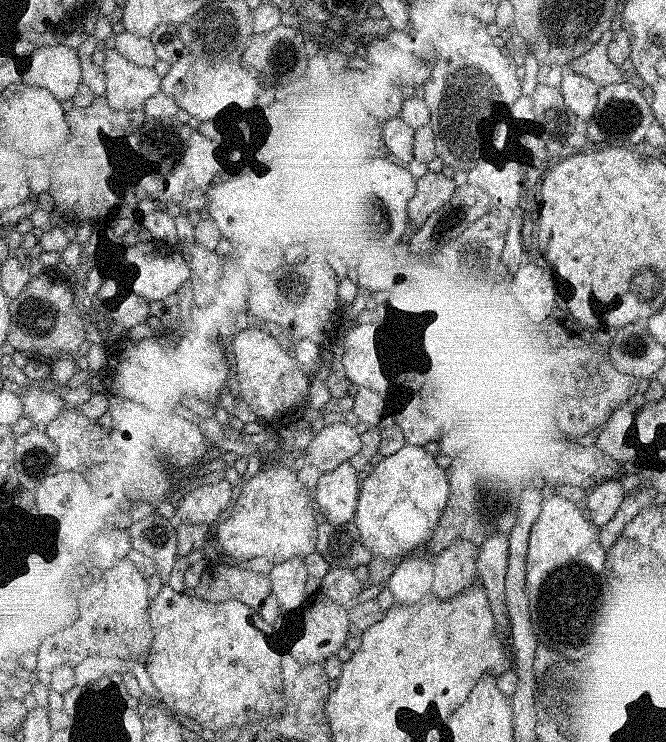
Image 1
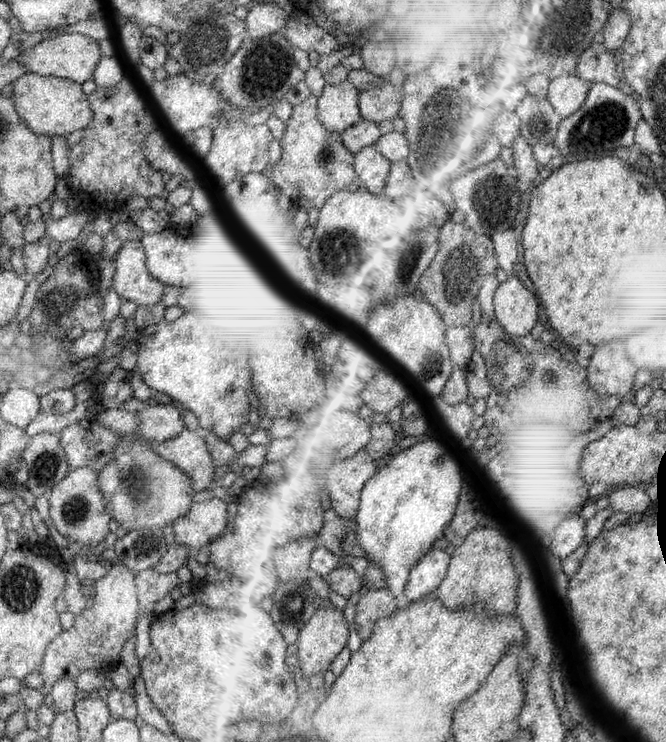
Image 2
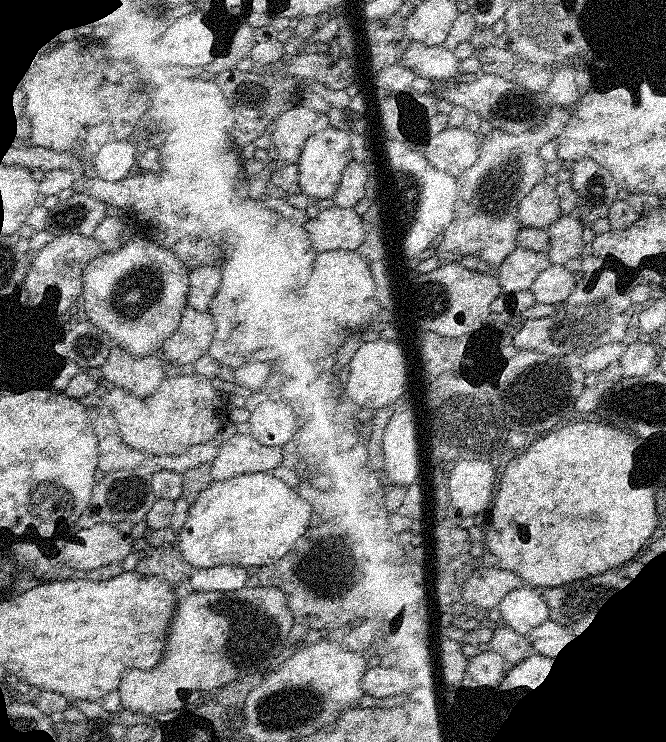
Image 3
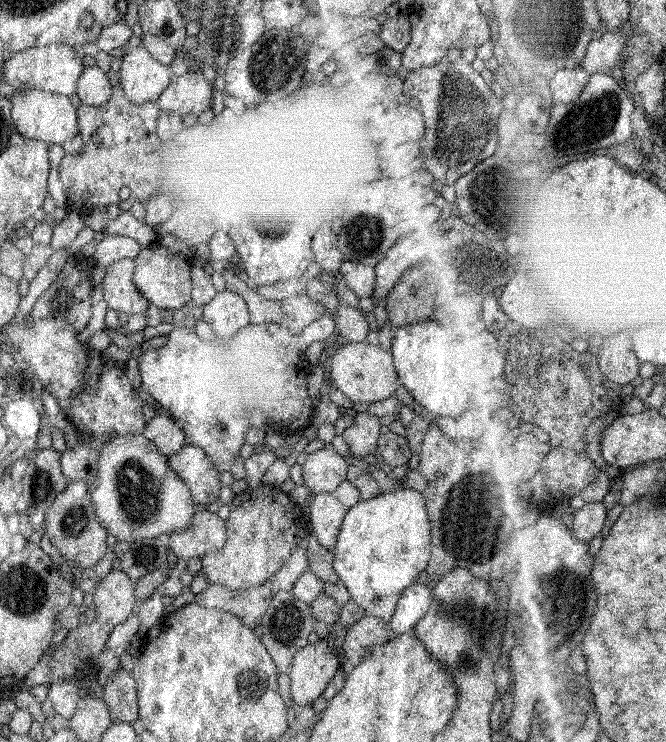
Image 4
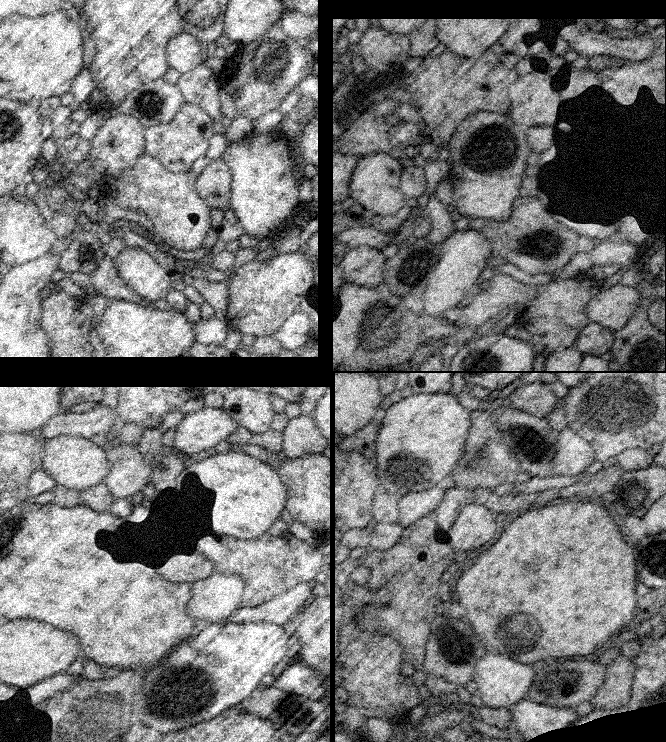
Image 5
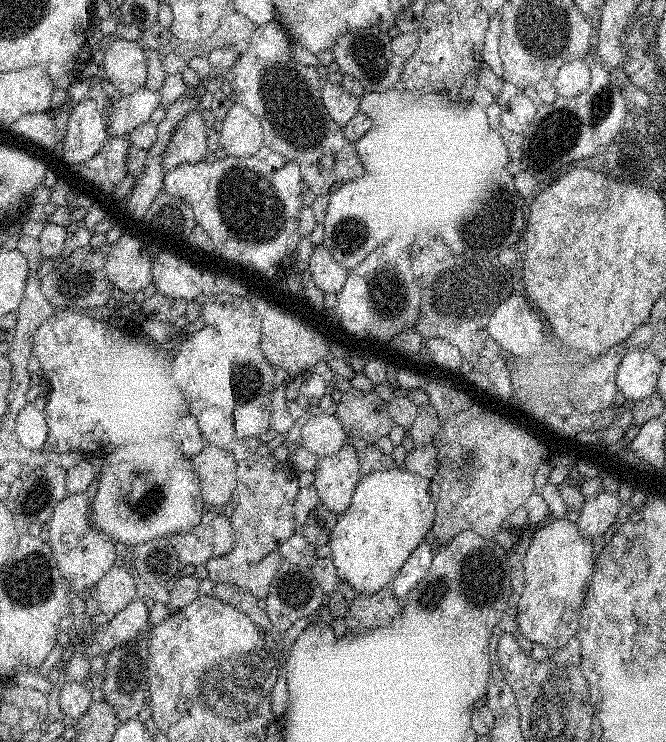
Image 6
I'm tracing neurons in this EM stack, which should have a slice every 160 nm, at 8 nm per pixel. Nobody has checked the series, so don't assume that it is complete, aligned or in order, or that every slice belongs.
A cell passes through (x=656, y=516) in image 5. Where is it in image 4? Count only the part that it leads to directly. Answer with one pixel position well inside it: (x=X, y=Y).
(x=567, y=85)

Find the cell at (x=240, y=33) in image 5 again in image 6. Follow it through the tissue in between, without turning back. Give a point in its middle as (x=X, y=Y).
(x=0, y=286)

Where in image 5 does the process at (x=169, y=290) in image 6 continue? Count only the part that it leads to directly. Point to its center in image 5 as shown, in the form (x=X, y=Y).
(x=374, y=185)

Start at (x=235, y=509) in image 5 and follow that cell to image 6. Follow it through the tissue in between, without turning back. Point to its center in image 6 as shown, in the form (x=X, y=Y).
(x=391, y=512)

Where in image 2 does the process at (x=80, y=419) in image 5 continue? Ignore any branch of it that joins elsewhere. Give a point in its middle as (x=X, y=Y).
(x=294, y=562)

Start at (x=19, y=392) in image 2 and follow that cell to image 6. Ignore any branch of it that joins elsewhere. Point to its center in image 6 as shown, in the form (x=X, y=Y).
(x=31, y=428)

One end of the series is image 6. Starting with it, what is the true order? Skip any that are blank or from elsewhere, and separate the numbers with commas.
6, 3, 4, 2, 1, 5

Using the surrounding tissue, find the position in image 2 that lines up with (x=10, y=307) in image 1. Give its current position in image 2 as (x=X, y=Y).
(x=23, y=298)

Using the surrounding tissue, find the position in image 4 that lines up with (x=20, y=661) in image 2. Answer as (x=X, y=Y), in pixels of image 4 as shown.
(x=21, y=666)

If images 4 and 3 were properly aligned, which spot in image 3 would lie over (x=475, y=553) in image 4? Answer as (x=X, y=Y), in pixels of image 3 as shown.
(x=305, y=594)

